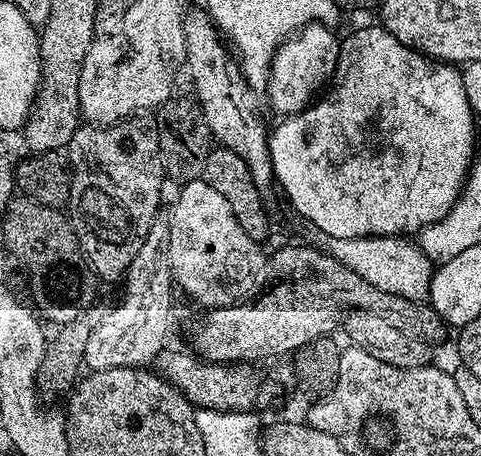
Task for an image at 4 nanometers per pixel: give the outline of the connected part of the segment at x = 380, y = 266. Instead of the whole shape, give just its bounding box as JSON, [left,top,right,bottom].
[325,235,433,300]

